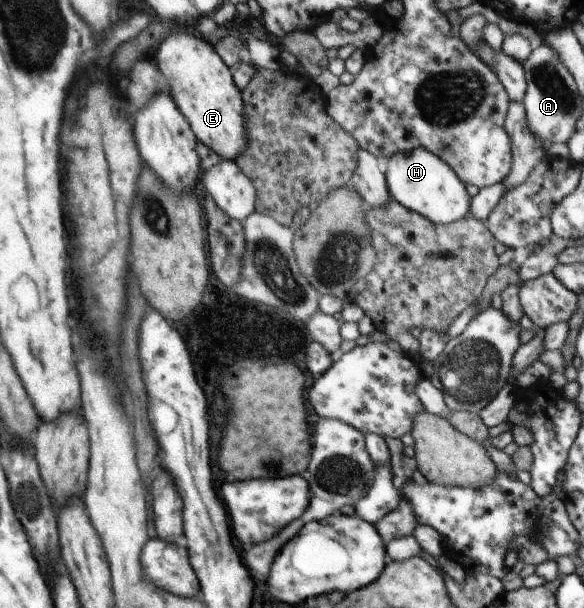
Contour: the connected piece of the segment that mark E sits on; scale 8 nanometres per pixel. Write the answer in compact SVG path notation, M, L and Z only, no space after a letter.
M184 31L172 32L168 38L162 38L158 42L158 46L152 51L152 60L160 68L160 72L166 76L170 84L170 92L172 92L171 97L175 100L180 112L190 122L191 128L198 137L198 143L214 150L221 159L233 161L239 159L240 154L244 154L248 148L243 95L241 89L236 88L229 67L224 64L224 60L218 56L213 46L200 38L196 40L196 36L192 34L184 34Z

